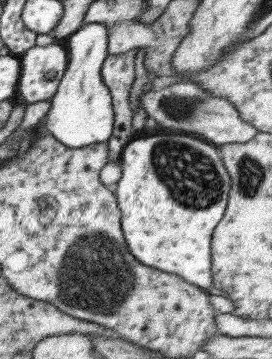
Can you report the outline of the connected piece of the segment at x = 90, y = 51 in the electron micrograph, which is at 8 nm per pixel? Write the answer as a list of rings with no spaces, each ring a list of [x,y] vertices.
[[[101,23],[83,24],[69,36],[68,71],[51,98],[51,108],[44,117],[46,129],[59,143],[69,148],[83,148],[95,143],[105,143],[112,135],[114,108],[112,96],[103,77],[102,64],[108,55],[108,28]]]

